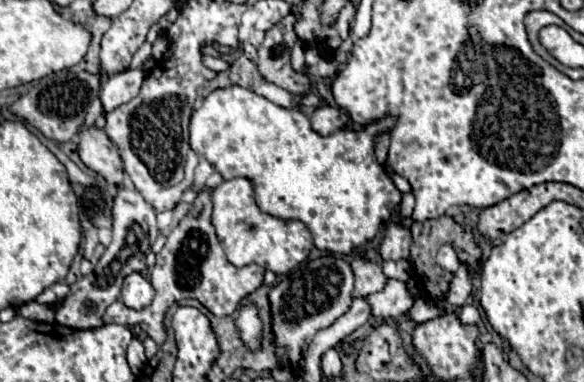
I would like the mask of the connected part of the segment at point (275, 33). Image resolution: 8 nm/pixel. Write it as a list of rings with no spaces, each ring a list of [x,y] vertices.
[[[285,16],[279,24],[267,30],[263,44],[259,46],[259,72],[267,82],[273,82],[291,94],[303,96],[309,90],[309,78],[297,74],[291,68],[291,46],[297,42],[293,32],[295,16]]]

